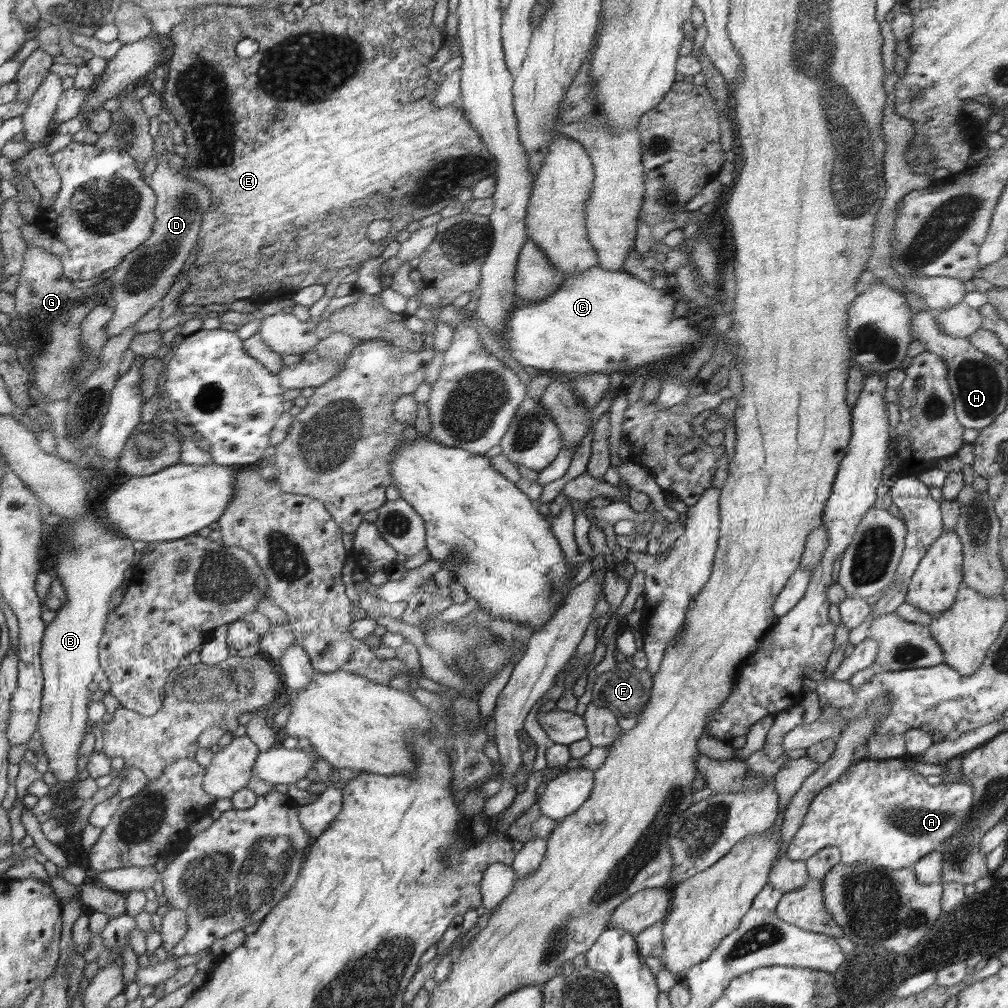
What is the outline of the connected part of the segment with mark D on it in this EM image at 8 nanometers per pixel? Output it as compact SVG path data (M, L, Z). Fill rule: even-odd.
M157 153L155 157L156 169L150 176L148 184L157 196L154 210L156 221L152 226L150 238L130 252L113 269L114 274L110 276L111 298L114 304L112 308L115 313L107 325L108 338L114 338L126 327L136 324L139 318L156 308L156 305L168 294L174 284L174 278L181 272L190 252L199 242L202 215L208 211L212 201L210 189L206 185L172 168L168 157Z

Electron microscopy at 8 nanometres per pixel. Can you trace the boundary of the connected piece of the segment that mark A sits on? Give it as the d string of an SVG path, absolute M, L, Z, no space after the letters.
M907 758L890 760L862 759L844 775L823 788L810 803L802 827L786 849L786 858L805 861L827 846L840 849L841 860L847 865L868 863L872 866L912 869L927 854L942 850L945 842L958 828L970 822L973 790L968 782L930 785L924 776L906 766Z

